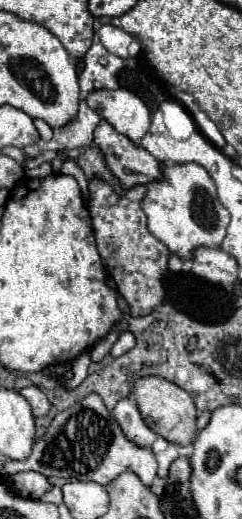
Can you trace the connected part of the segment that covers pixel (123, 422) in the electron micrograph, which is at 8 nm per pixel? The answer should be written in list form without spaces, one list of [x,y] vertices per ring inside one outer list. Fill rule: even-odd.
[[[130,398],[120,400],[120,402],[116,404],[116,408],[114,408],[112,414],[114,414],[116,422],[120,424],[124,436],[126,436],[128,440],[132,440],[132,442],[138,444],[138,446],[152,448],[152,444],[154,444],[154,440],[158,438],[158,434],[152,432],[152,430],[144,424],[144,420],[142,420],[142,416],[140,416],[140,412],[138,412],[136,402],[132,402]]]

